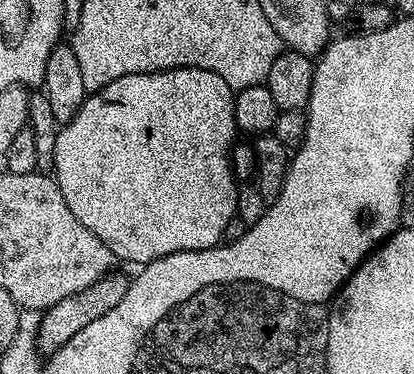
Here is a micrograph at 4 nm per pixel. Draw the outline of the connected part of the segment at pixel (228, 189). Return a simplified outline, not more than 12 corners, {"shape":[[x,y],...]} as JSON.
{"shape":[[116,77],[53,178],[115,260],[222,243],[235,92]]}

